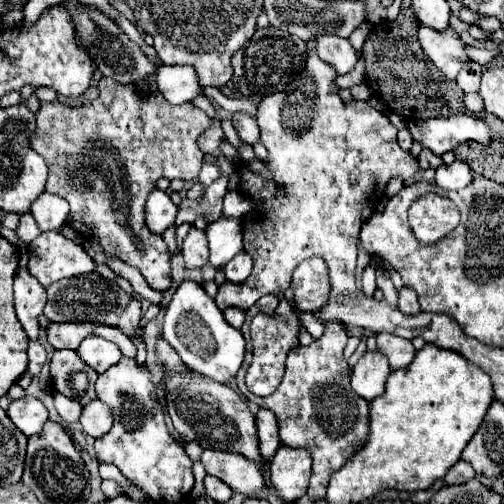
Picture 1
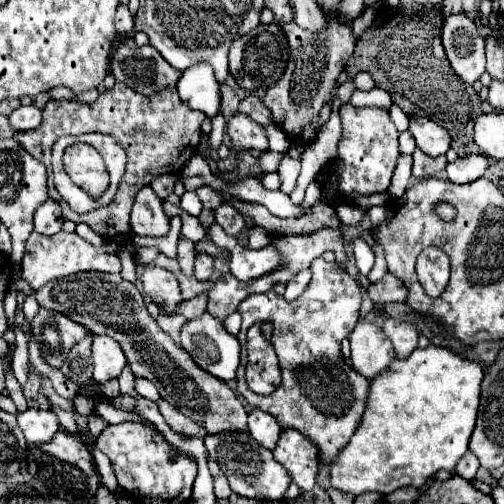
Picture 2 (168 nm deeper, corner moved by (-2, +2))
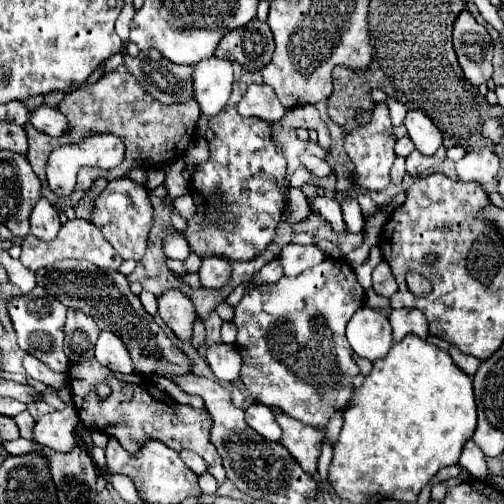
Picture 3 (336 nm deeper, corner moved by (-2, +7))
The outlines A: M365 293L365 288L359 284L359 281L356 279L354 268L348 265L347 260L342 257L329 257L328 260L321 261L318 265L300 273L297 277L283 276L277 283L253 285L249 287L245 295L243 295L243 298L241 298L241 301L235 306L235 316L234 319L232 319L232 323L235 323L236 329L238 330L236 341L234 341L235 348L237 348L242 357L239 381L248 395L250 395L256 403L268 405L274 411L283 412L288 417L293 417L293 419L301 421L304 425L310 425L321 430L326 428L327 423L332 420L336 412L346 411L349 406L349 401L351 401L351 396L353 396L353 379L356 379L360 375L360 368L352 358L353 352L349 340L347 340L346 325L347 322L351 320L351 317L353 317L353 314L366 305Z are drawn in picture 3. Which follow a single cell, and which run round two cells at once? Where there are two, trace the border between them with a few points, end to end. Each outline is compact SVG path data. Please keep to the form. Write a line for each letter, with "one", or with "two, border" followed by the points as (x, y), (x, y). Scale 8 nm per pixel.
A: one

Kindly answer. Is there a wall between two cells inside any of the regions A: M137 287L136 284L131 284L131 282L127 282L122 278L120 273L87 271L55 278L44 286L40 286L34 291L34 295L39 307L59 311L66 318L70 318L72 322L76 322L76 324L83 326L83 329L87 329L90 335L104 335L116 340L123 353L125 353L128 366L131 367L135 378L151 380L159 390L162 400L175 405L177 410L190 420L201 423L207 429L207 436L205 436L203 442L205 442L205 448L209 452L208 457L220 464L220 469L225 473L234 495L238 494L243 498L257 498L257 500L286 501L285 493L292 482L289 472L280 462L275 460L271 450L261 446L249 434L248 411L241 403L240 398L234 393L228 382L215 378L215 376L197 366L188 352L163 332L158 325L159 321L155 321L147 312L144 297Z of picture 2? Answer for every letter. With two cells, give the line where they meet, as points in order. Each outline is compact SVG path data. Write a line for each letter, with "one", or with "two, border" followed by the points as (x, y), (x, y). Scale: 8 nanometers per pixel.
A: two, border (247, 431), (245, 429), (224, 430), (207, 434)

